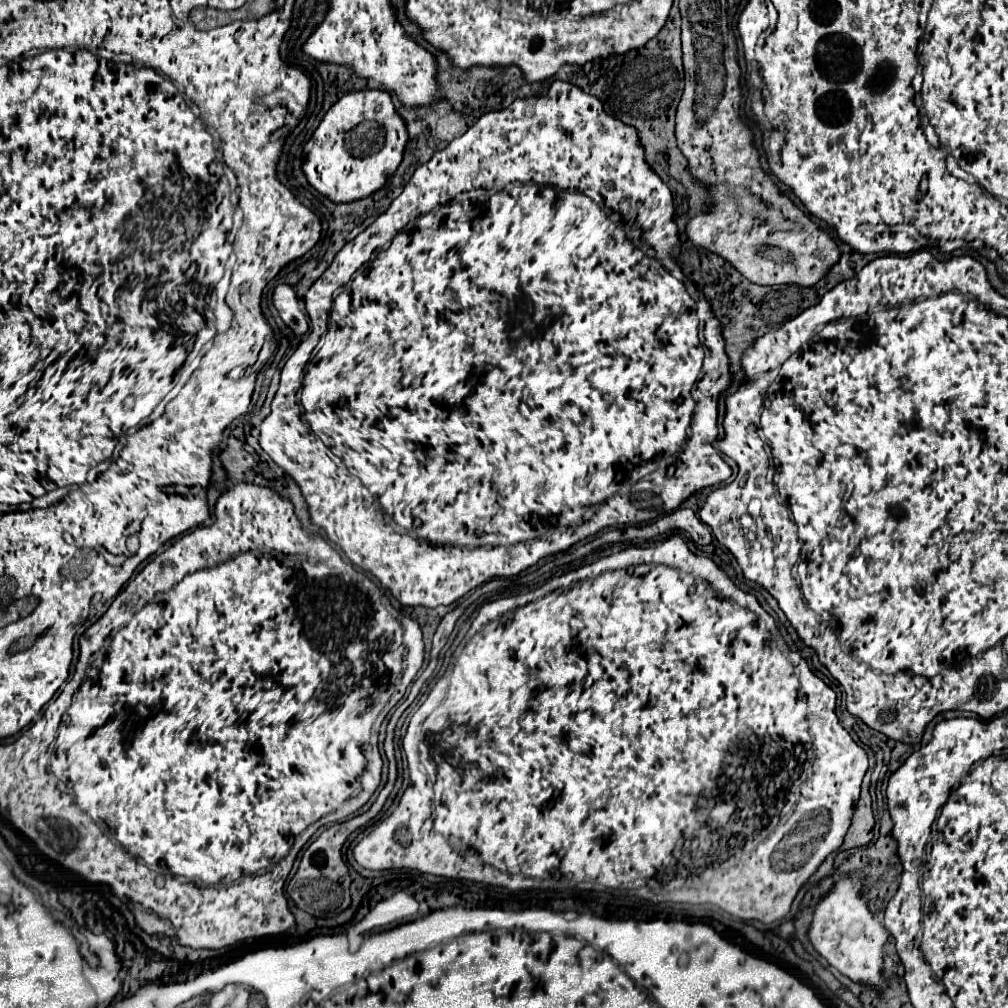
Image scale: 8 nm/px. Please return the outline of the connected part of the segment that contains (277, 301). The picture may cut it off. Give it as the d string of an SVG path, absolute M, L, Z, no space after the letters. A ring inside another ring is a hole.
M278 285L272 293L272 305L278 311L278 317L296 333L302 335L308 331L308 315L300 309L296 293L290 285Z

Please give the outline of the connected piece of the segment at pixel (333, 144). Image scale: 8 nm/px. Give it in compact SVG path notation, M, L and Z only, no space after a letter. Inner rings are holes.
M366 89L348 93L330 107L310 141L304 145L306 157L302 173L306 175L306 181L332 203L358 201L378 191L396 171L402 161L406 141L406 125L398 117L388 91ZM360 123L364 123L364 135L356 139L356 127Z

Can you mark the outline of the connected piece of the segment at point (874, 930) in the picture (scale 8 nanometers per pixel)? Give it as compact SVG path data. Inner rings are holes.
M850 877L838 881L828 895L822 897L822 901L816 905L812 927L810 927L810 941L814 949L824 955L824 959L850 977L852 981L866 983L870 987L882 989L884 983L880 979L882 973L882 955L884 955L884 943L886 943L886 929L882 923L872 917L872 913L866 907L866 899L860 897L860 889L864 885L864 877Z

